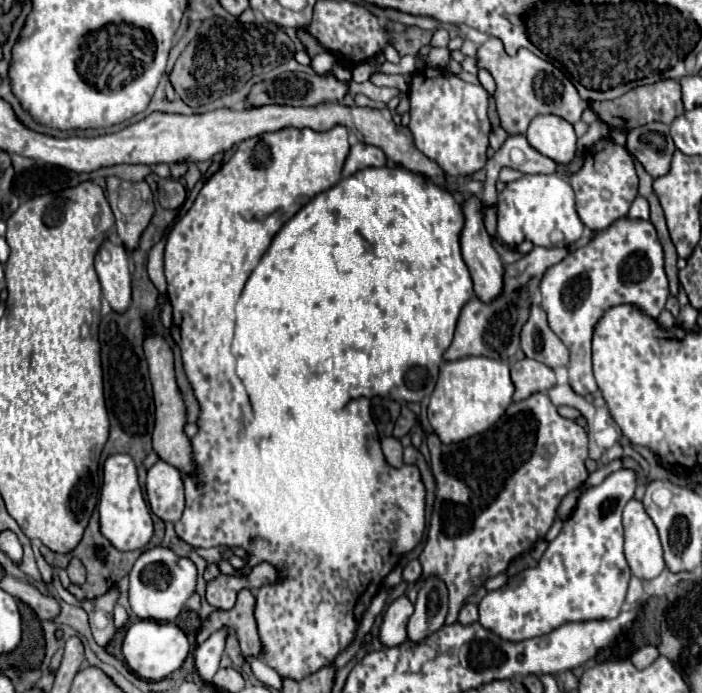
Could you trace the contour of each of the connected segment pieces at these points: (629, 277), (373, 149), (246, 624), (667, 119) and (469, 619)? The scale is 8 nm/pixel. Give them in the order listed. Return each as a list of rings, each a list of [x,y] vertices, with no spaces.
[[[625,216],[609,228],[595,232],[589,244],[575,248],[559,264],[545,272],[541,294],[541,308],[547,312],[549,326],[571,354],[567,364],[569,384],[581,396],[593,394],[597,384],[591,372],[591,338],[603,312],[617,304],[633,304],[647,316],[657,318],[669,298],[667,274],[663,268],[663,246],[655,226],[649,220],[639,222]]]
[[[357,142],[355,146],[351,146],[351,152],[345,160],[343,166],[343,176],[351,176],[363,168],[371,168],[371,166],[385,166],[387,158],[383,154],[383,150],[379,150],[377,146],[369,146],[363,142]]]
[[[247,588],[239,590],[233,610],[231,612],[213,612],[201,625],[207,626],[207,628],[199,630],[197,642],[201,644],[211,632],[227,626],[227,628],[237,632],[241,652],[245,656],[253,656],[253,658],[263,656],[263,644],[259,642],[257,622],[255,622],[253,610],[255,610],[255,594],[251,590],[247,590]]]
[[[661,80],[655,82],[651,86],[639,86],[631,92],[627,92],[625,96],[621,96],[617,102],[607,100],[607,102],[591,102],[593,112],[605,122],[609,124],[609,128],[613,128],[613,116],[621,118],[625,122],[623,130],[633,130],[635,126],[643,126],[647,122],[663,122],[663,124],[671,124],[679,114],[683,114],[683,102],[681,102],[681,86],[675,80]]]
[[[465,604],[463,608],[461,608],[461,612],[459,612],[459,618],[457,618],[457,622],[459,624],[463,624],[463,626],[467,626],[467,624],[473,624],[473,622],[477,622],[477,606],[475,604]]]

